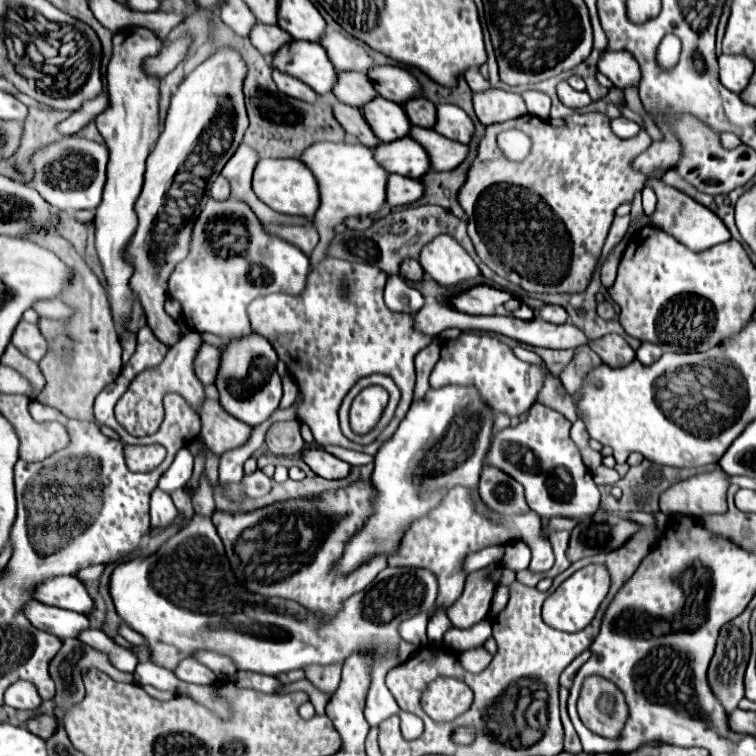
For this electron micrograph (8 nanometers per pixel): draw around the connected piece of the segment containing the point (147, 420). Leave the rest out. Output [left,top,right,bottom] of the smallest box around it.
[116,330,206,436]

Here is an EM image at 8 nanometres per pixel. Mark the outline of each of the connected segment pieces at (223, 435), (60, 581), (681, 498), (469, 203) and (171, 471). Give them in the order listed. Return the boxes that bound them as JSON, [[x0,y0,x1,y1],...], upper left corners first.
[[202,400,252,454],[34,576,94,614],[660,470,726,516],[460,114,652,292],[158,446,192,494]]

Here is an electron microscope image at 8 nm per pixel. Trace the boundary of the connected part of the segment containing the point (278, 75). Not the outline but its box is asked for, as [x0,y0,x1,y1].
[272,68,318,104]

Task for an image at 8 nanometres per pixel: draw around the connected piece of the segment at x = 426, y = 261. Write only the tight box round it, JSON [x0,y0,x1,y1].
[420,236,480,286]

